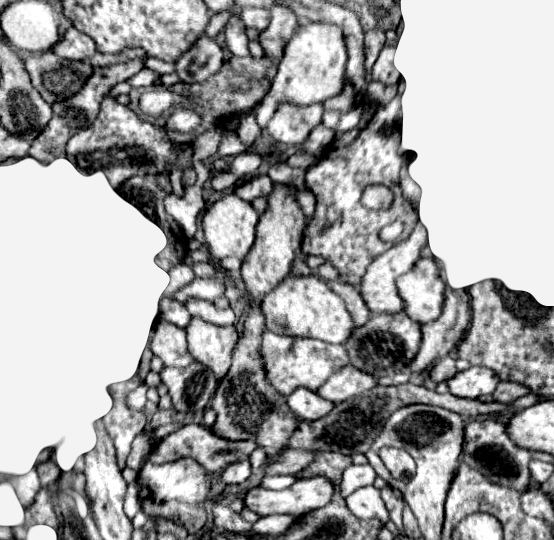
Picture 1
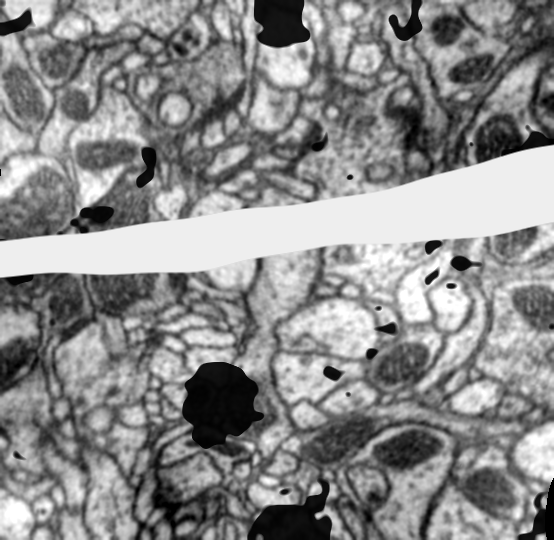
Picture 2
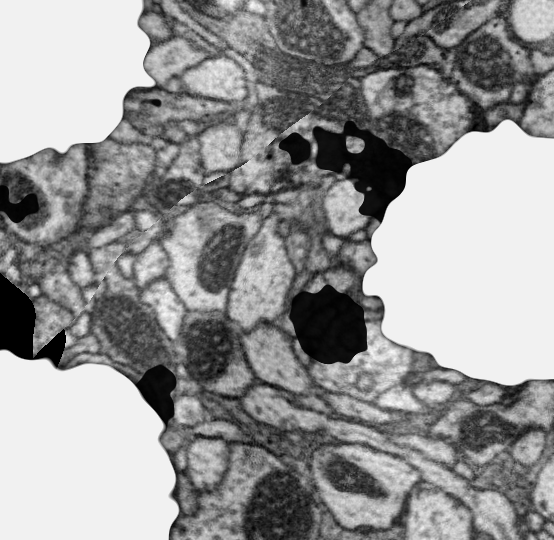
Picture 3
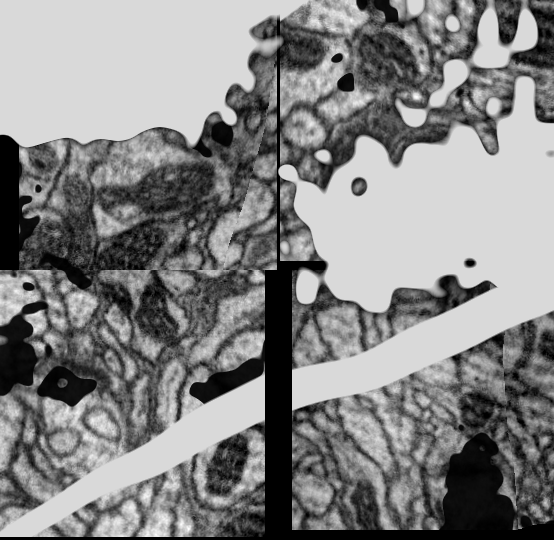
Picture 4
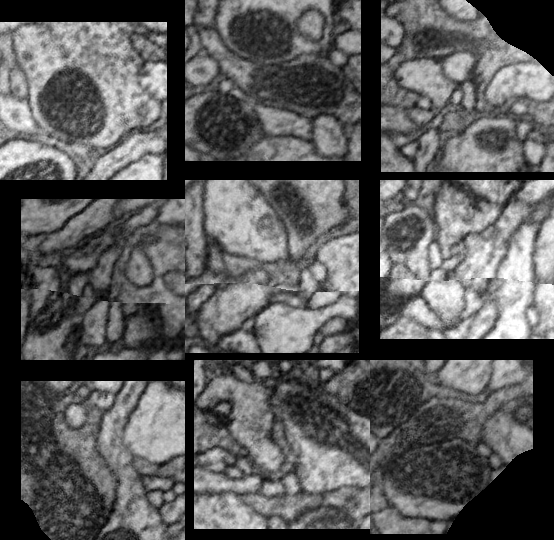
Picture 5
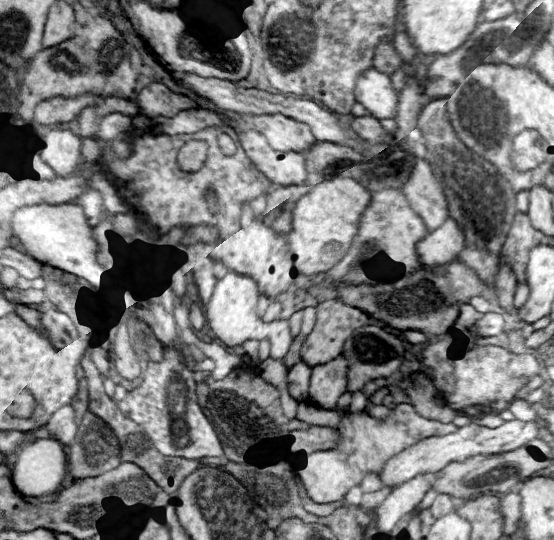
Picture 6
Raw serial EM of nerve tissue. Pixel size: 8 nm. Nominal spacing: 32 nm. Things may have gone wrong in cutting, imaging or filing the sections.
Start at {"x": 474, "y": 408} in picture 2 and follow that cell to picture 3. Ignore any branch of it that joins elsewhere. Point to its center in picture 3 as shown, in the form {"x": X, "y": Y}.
{"x": 205, "y": 457}

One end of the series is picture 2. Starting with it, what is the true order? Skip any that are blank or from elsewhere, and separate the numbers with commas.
2, 1, 6, 5, 4, 3

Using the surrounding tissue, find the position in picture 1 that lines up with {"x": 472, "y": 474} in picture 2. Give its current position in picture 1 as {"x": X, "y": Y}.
{"x": 479, "y": 447}

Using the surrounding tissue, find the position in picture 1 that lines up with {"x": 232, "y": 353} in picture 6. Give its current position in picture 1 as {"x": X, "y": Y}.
{"x": 194, "y": 225}

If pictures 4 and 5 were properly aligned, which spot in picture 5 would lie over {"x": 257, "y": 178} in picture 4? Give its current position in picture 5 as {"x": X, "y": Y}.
{"x": 257, "y": 342}

